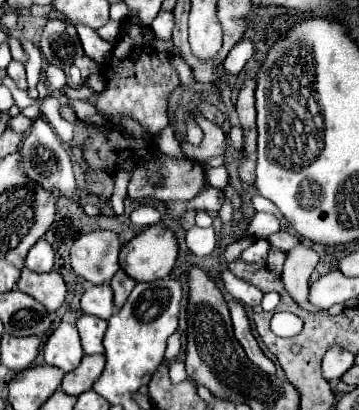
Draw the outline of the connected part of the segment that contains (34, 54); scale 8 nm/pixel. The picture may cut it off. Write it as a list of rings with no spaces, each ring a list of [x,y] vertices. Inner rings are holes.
[[[21,38],[20,42],[28,55],[28,60],[24,63],[28,86],[37,86],[42,74],[42,54],[31,41]]]

